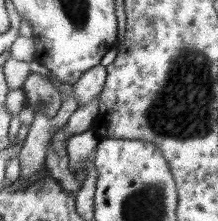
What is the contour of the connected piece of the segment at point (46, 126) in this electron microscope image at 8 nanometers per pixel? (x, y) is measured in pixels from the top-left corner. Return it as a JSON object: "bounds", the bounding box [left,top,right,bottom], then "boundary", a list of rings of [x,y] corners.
{"bounds":[18,96,79,181],"boundary":[[[69,96],[69,99],[62,101],[60,110],[55,117],[48,119],[42,113],[34,114],[34,121],[29,127],[27,138],[20,146],[18,160],[20,163],[20,179],[21,181],[33,180],[36,173],[45,166],[46,163],[46,147],[49,140],[66,127],[71,114],[79,108],[77,99]]]}

